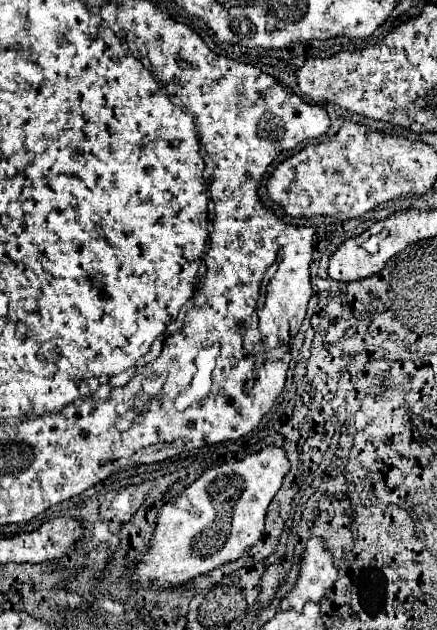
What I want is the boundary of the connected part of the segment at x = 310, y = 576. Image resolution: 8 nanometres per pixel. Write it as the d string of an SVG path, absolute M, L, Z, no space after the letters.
M311 538L307 542L307 550L303 556L299 580L291 594L283 598L283 610L297 610L305 606L305 602L319 602L323 594L335 584L337 568L333 564L333 556L325 550L321 538Z

